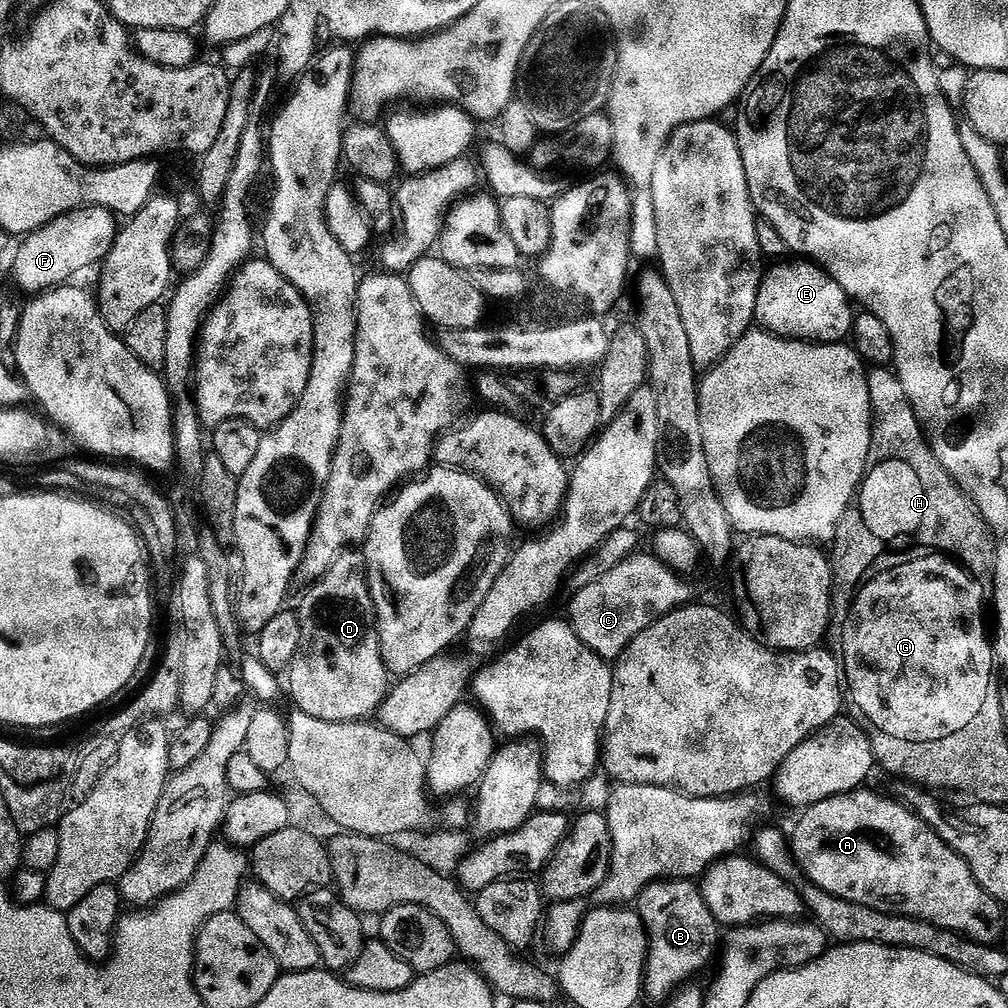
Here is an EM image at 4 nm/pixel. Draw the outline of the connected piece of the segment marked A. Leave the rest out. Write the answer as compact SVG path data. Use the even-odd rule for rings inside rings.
M853 790L846 793L845 796L828 796L822 802L811 804L808 808L803 809L801 816L804 817L797 822L796 829L790 832L790 843L792 852L796 856L796 865L808 877L808 881L814 886L826 890L826 894L834 894L839 900L854 902L858 906L866 906L870 910L889 912L892 916L909 916L915 920L938 926L942 930L956 932L967 940L973 940L979 944L995 945L997 943L996 935L1000 932L1000 911L1002 908L990 894L986 894L986 890L982 890L982 886L974 878L970 866L966 866L962 857L950 846L946 846L946 842L942 842L940 835L922 817L910 811L905 804L901 804L899 800L890 796L888 798L879 796L876 792L864 791L868 790Z

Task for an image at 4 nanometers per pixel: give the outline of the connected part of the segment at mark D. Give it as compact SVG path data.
M359 551L343 552L331 564L326 575L307 589L300 600L298 615L302 626L302 642L292 667L286 673L286 688L292 691L295 707L326 722L350 724L369 719L384 701L390 687L390 673L382 662L382 646L376 629L376 611L370 598L364 557Z

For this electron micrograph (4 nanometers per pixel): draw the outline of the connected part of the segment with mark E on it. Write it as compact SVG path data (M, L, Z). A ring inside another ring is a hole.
M806 260L793 261L773 265L765 273L755 303L755 323L780 339L843 343L851 335L855 320L853 301L820 265Z

